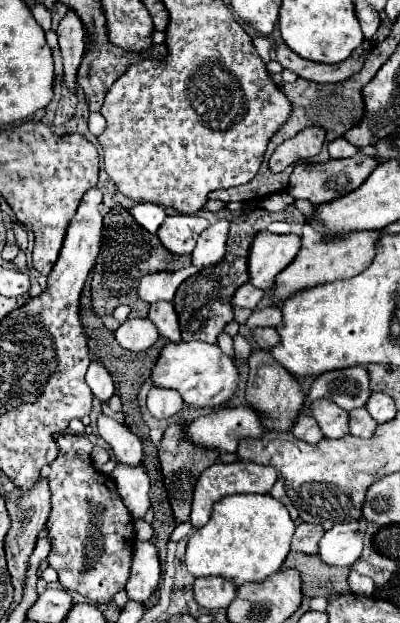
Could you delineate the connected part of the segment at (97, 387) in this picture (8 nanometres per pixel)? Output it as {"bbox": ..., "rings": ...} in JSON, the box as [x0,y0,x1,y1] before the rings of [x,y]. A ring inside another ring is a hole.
{"bbox":[86,359,114,401],"rings":[[[96,359],[90,361],[90,367],[88,367],[88,373],[86,373],[86,383],[90,385],[94,397],[98,401],[106,401],[112,397],[114,393],[114,383],[110,379],[110,373],[104,369],[104,365]]]}

